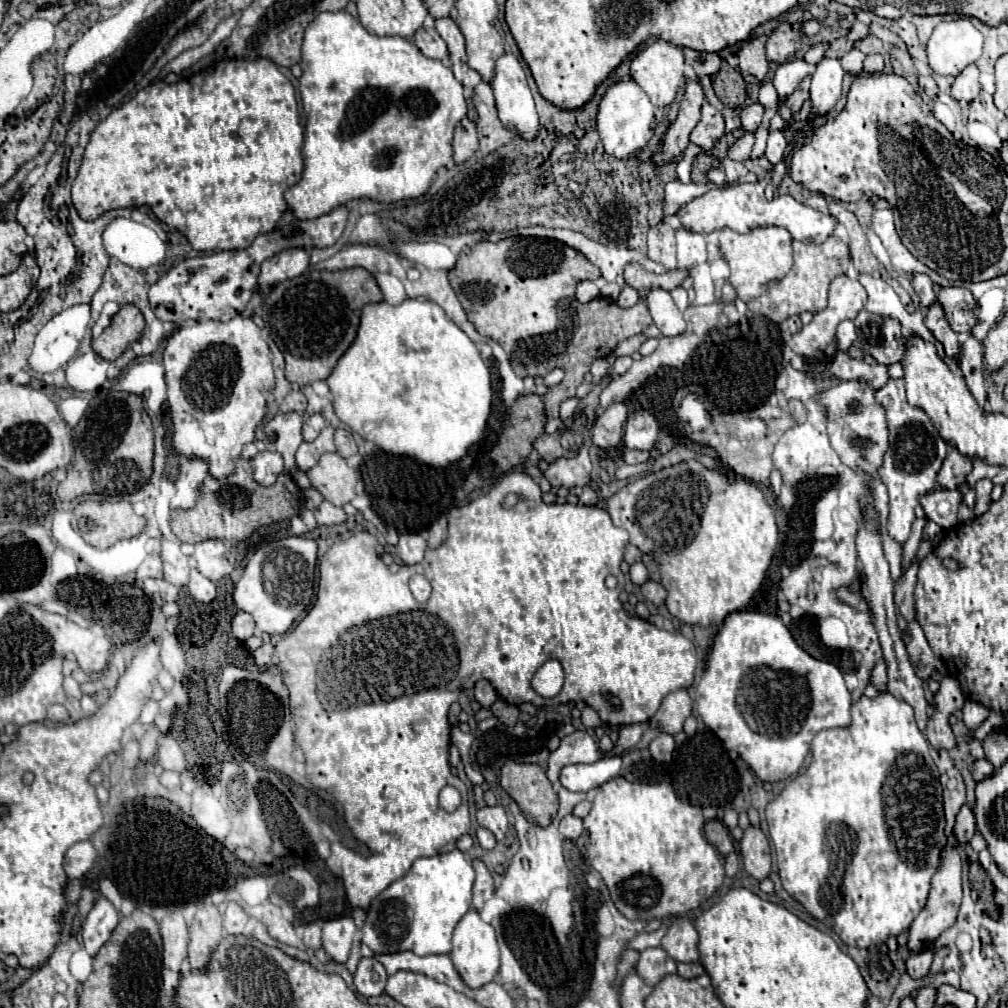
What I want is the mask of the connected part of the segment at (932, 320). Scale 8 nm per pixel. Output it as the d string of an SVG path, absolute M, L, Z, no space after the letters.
M934 302L928 312L926 312L926 326L932 330L932 334L942 342L944 350L948 356L954 356L958 354L958 340L956 340L956 332L950 328L944 312L942 312L942 306L938 302Z

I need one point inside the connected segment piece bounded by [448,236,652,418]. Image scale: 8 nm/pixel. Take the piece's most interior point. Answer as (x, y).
(520, 291)

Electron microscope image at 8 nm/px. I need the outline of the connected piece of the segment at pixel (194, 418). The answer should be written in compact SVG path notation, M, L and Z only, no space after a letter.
M236 316L230 322L216 322L216 320L202 320L202 322L192 322L188 326L178 328L166 342L164 348L164 368L166 368L166 384L168 384L168 406L170 406L170 416L174 424L174 438L172 444L174 448L184 454L184 456L200 456L206 458L210 464L210 474L212 476L228 476L234 470L234 460L240 456L240 450L244 444L254 440L256 426L262 422L266 414L266 396L274 390L274 372L272 372L272 360L270 360L270 348L266 340L262 338L262 330L252 322L248 316Z

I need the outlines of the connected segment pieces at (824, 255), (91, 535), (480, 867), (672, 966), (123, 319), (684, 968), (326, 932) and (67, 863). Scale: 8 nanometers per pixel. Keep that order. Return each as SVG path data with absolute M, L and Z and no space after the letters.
M830 236L822 244L802 244L802 242L794 240L792 248L794 248L792 270L782 280L778 280L776 284L770 284L768 290L760 298L756 298L748 304L748 308L752 312L760 312L774 322L782 322L782 320L786 320L790 316L796 316L796 314L802 314L802 312L824 310L830 282L836 276L844 274L848 270L848 264L850 264L848 246L836 236Z
M86 500L74 508L74 528L94 548L108 548L120 538L132 538L144 530L144 518L136 516L128 502Z
M472 862L472 864L476 870L476 882L474 882L474 890L472 890L472 908L480 912L484 902L494 894L494 882L492 882L492 876L486 870L484 862Z
M662 946L656 948L646 948L640 954L640 960L636 964L638 974L650 984L654 986L656 982L660 982L664 976L674 974L676 972L676 962L668 956L668 952Z
M124 304L112 316L110 326L92 340L94 352L104 360L116 360L134 340L140 338L144 330L144 318L134 304Z
M678 962L678 974L682 978L696 978L704 974L704 966L700 962Z
M338 916L334 920L326 920L322 926L322 948L334 962L346 962L354 936L356 926L352 916Z
M84 840L84 842L76 842L74 846L68 848L66 856L64 856L64 868L66 868L66 874L68 878L82 878L94 864L96 860L96 850L92 846L90 840Z

